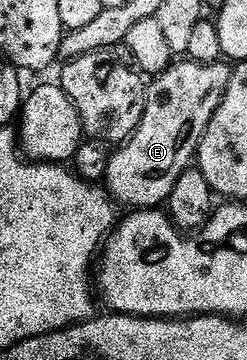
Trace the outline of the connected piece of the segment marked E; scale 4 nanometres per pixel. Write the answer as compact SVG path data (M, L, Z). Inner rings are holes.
M174 62L162 76L156 77L148 85L145 97L143 118L131 139L116 149L117 153L109 156L109 165L103 181L110 197L125 210L157 210L168 201L171 190L179 178L197 159L197 148L201 145L207 126L211 126L211 118L215 118L215 110L223 102L223 94L227 94L227 82L231 71L225 62L216 64L196 64L194 62Z

